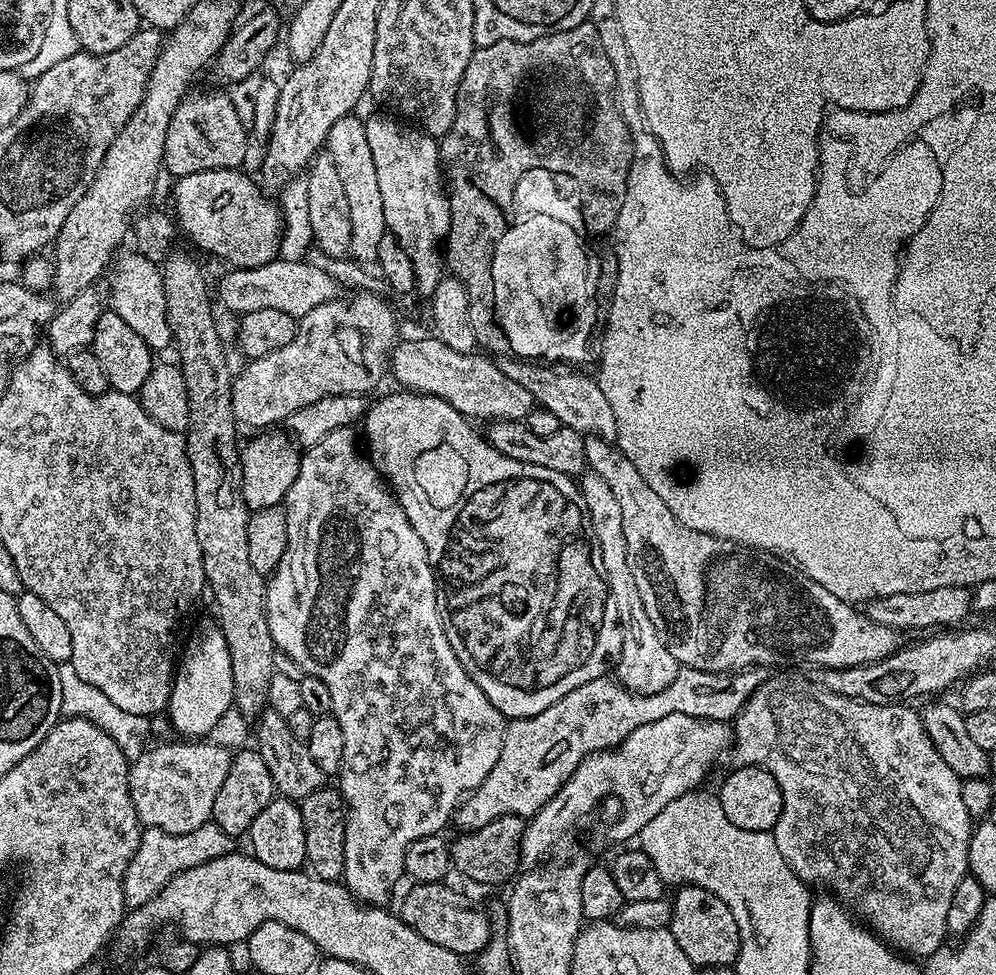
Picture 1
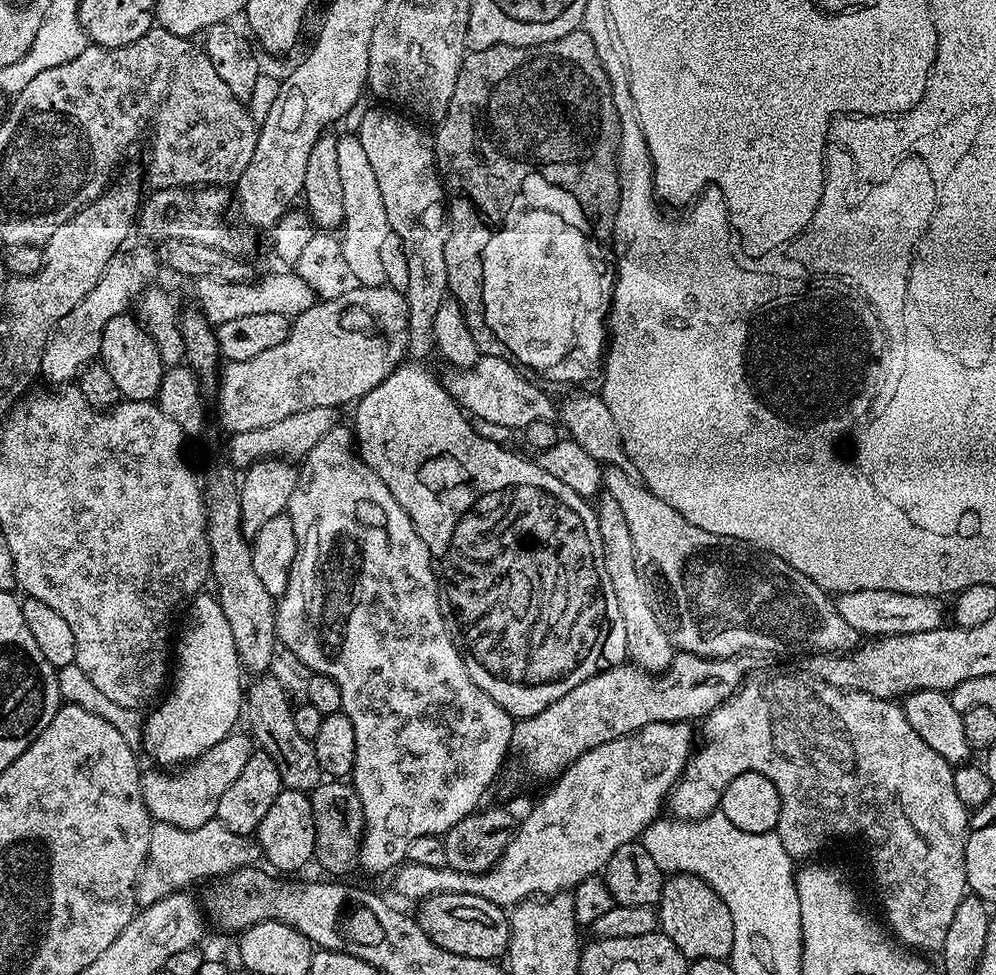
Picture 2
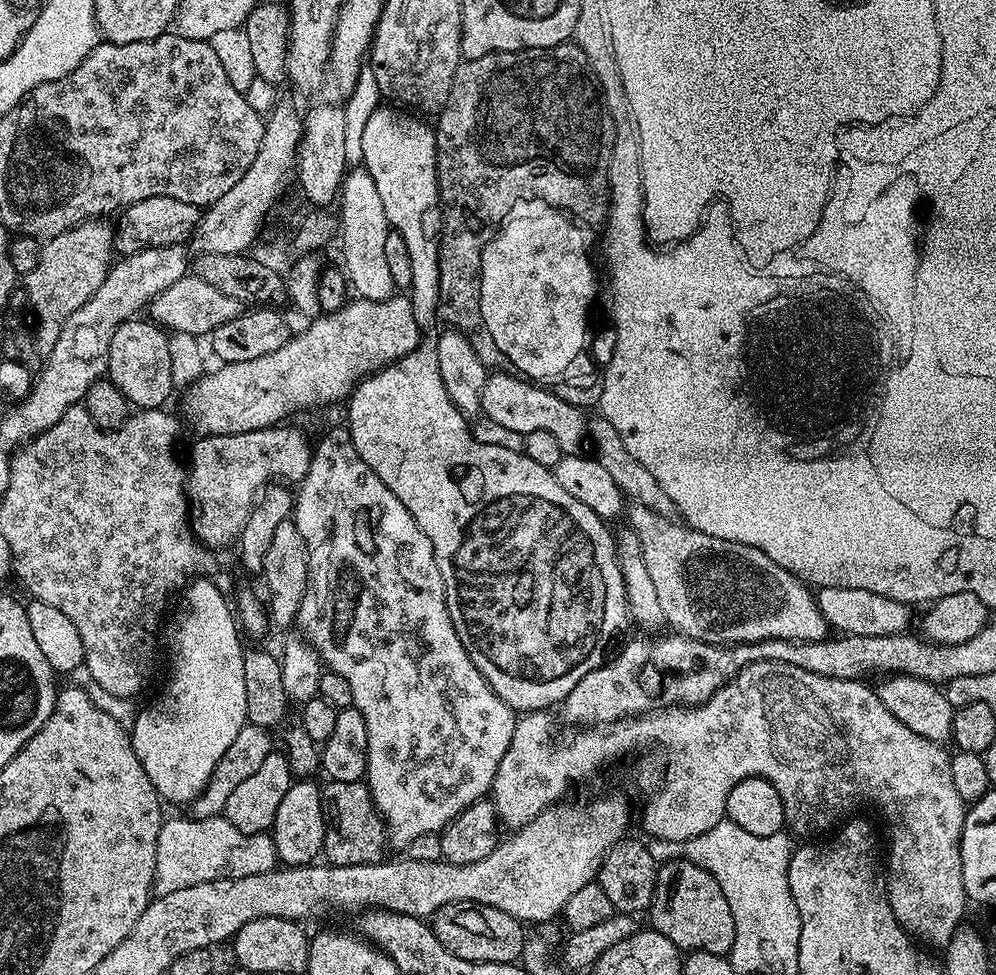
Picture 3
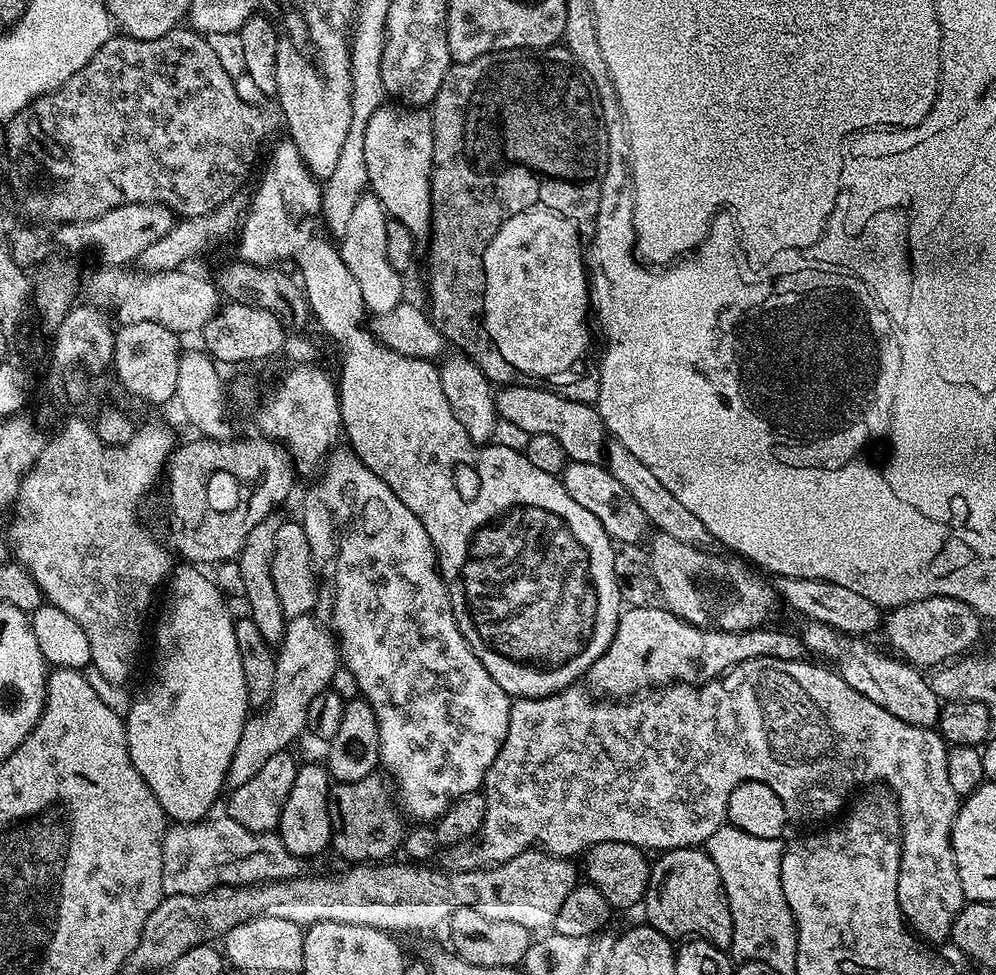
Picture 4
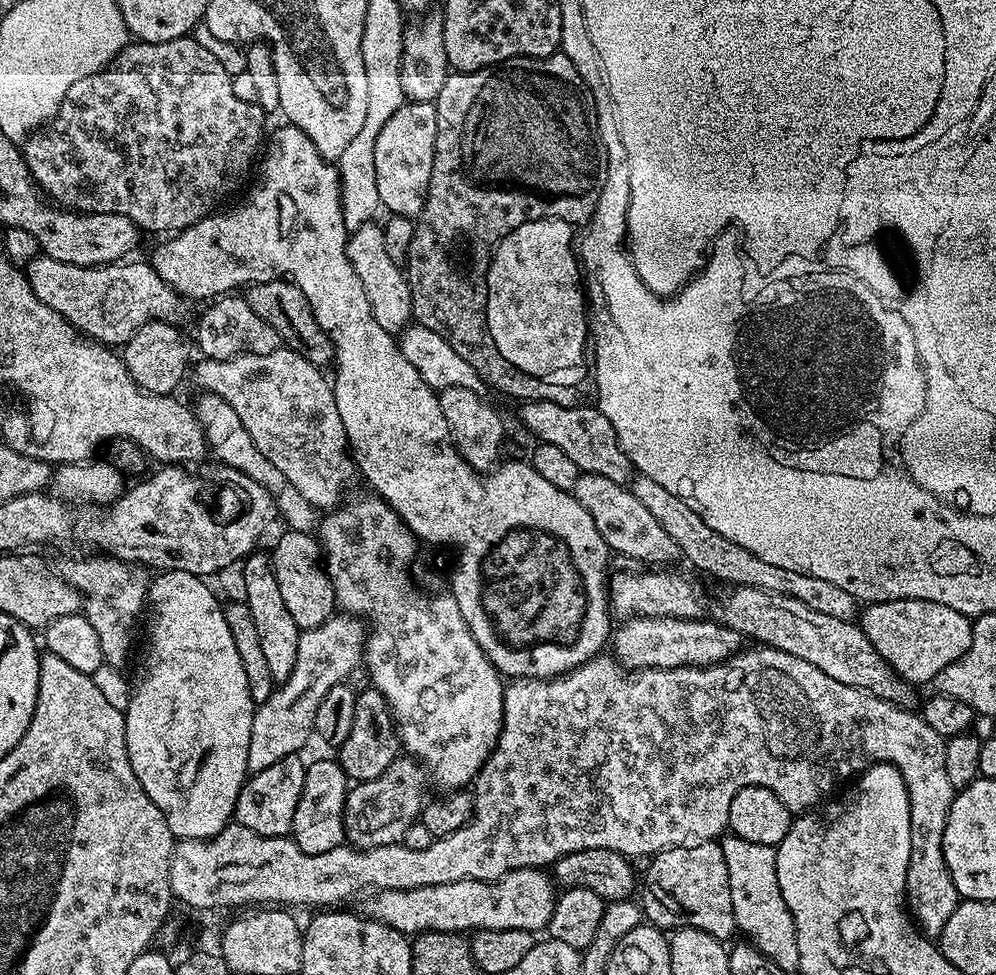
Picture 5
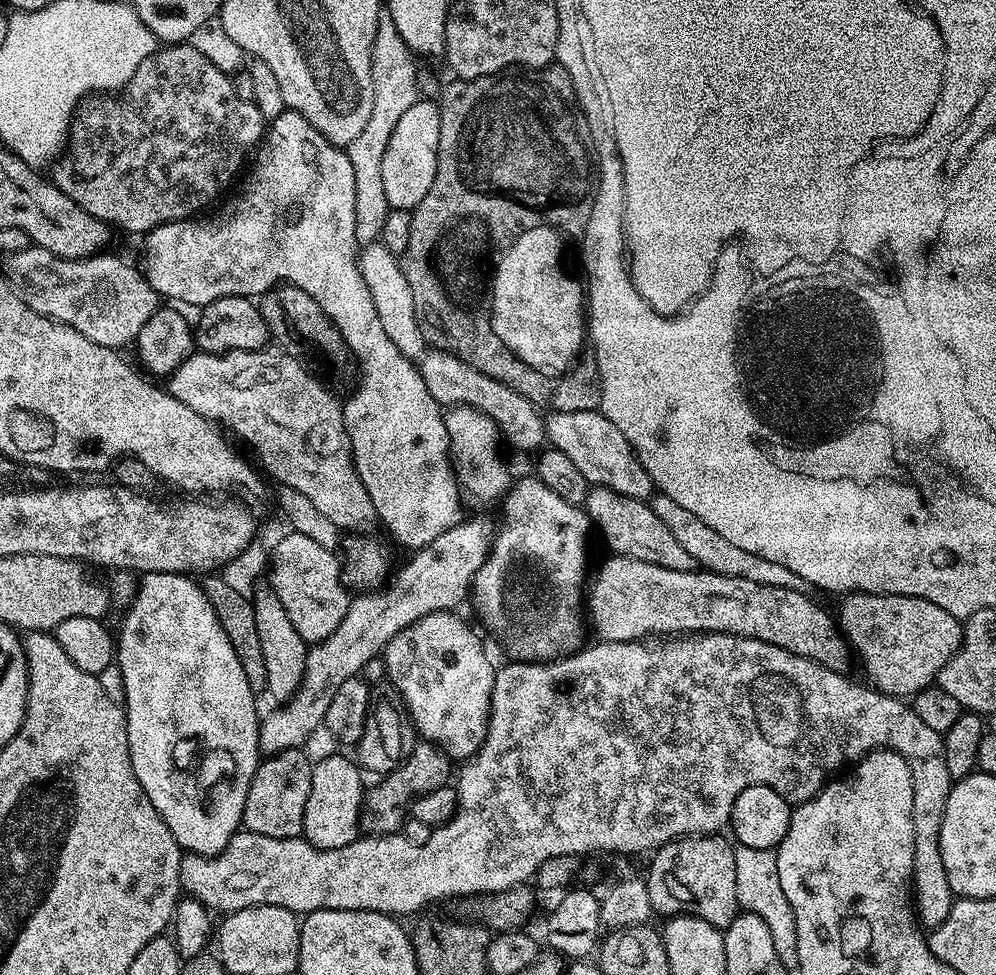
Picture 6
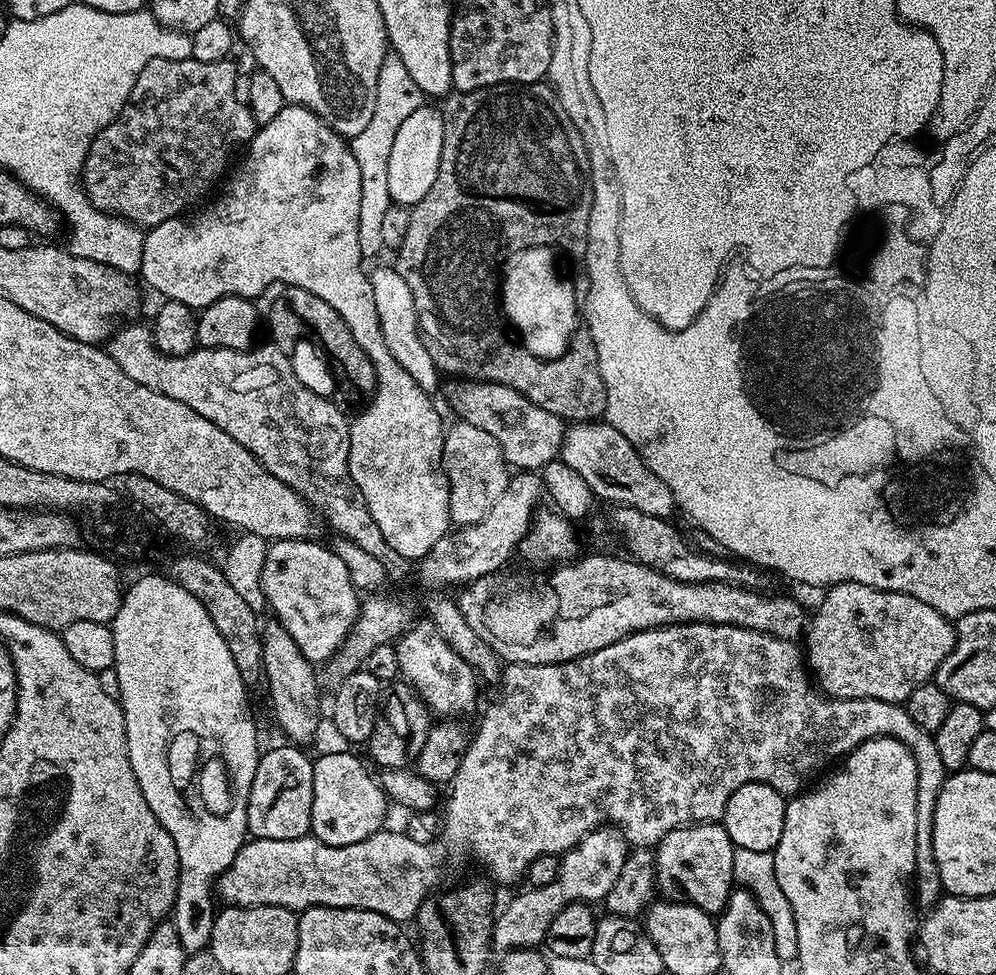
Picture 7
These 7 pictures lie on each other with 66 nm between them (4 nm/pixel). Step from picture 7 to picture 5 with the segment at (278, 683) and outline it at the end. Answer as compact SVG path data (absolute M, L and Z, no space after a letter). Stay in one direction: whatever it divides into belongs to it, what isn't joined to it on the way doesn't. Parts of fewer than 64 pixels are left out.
M257 550L243 561L246 574L246 598L244 603L250 606L250 614L254 617L254 626L258 630L258 638L266 662L270 666L273 681L282 682L290 678L290 670L294 670L294 662L298 658L298 638L301 628L294 622L286 601L282 598L282 590L278 590L278 578L272 573L272 561L269 553Z

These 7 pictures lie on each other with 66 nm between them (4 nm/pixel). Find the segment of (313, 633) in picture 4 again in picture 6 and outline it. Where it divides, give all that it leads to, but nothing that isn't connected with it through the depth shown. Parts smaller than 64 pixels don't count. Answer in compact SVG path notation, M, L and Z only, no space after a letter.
M470 520L455 524L450 530L438 534L426 546L415 549L412 556L400 568L400 573L393 575L386 586L379 590L370 590L349 603L346 618L338 622L338 630L330 634L320 643L311 645L306 658L306 674L300 683L300 689L290 697L283 706L276 706L269 716L265 715L260 721L260 751L264 754L285 752L291 748L303 749L304 743L312 736L315 728L319 729L324 723L324 715L330 706L330 698L338 691L338 686L346 682L351 676L360 676L366 662L379 657L384 647L404 628L409 628L426 614L431 612L447 612L459 609L459 604L469 599L472 580L482 562L487 558L494 539L494 528L484 520Z

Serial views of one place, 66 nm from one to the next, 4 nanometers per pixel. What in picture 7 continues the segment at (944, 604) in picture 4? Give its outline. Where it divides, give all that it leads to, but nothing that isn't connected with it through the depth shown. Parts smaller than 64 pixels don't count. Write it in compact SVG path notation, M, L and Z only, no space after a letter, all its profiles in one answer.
M842 582L841 584L831 585L827 589L824 601L816 608L816 613L811 613L810 619L806 624L806 635L803 637L802 644L806 649L806 664L818 685L819 691L824 695L832 697L834 700L849 700L850 698L874 698L878 702L890 702L891 704L904 704L918 686L929 683L935 677L938 666L950 654L950 650L956 641L956 629L953 621L949 617L938 614L934 606L926 606L926 602L918 602L918 598L910 598L910 594L901 592L883 592L874 586L862 586L858 582Z

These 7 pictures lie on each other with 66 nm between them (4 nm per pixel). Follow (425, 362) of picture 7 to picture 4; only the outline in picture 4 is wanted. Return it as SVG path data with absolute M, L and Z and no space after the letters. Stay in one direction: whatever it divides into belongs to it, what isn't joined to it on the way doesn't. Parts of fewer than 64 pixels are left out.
M365 194L354 206L354 214L350 214L350 222L346 222L346 230L338 240L342 262L346 262L346 270L354 274L365 309L373 317L390 314L390 310L405 299L405 277L396 272L394 266L390 266L390 258L386 258L386 226L389 219L379 198Z

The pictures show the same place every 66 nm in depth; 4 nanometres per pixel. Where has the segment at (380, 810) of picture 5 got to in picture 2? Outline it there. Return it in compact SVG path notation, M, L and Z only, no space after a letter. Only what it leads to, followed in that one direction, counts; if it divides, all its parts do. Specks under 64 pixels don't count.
M340 778L325 779L310 793L312 810L314 814L314 864L322 871L329 872L329 877L344 878L344 875L358 864L360 855L360 840L364 837L364 815L362 814L362 802L358 798L356 789L351 783Z

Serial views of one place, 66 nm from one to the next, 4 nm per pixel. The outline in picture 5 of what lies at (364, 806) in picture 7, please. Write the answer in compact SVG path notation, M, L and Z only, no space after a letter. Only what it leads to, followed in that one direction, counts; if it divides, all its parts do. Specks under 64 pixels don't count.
M339 759L316 760L309 763L304 769L304 785L302 794L294 806L294 818L292 819L292 830L290 838L306 854L326 854L326 850L334 850L345 843L344 834L344 803L348 797L350 781L342 770Z

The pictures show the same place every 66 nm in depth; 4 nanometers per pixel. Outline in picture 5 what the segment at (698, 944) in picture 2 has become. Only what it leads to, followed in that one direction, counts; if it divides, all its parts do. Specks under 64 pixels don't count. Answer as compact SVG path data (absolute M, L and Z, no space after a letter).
M701 840L698 844L685 844L682 848L667 848L665 852L657 852L647 864L648 873L642 876L642 916L647 923L661 930L706 930L706 934L714 934L714 938L725 942L731 941L732 935L737 935L734 902L730 902L730 874L726 874L726 858L719 843Z

